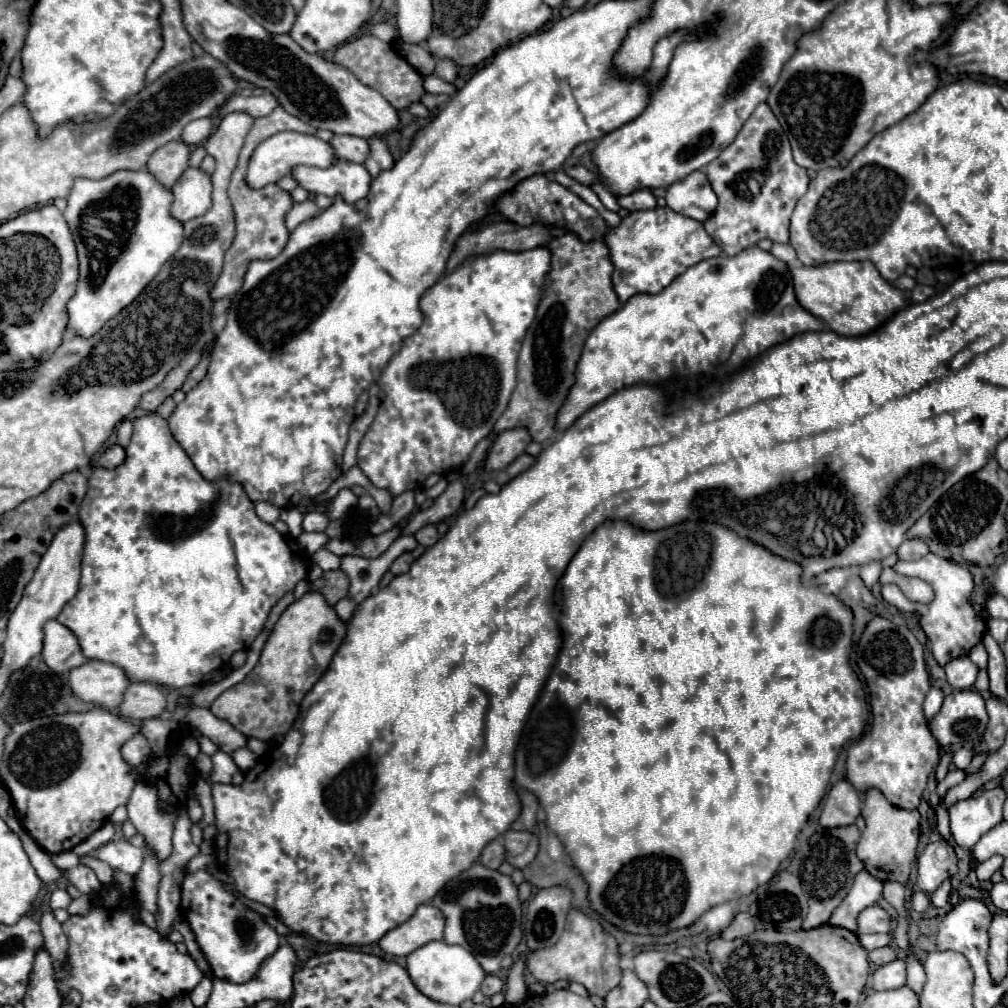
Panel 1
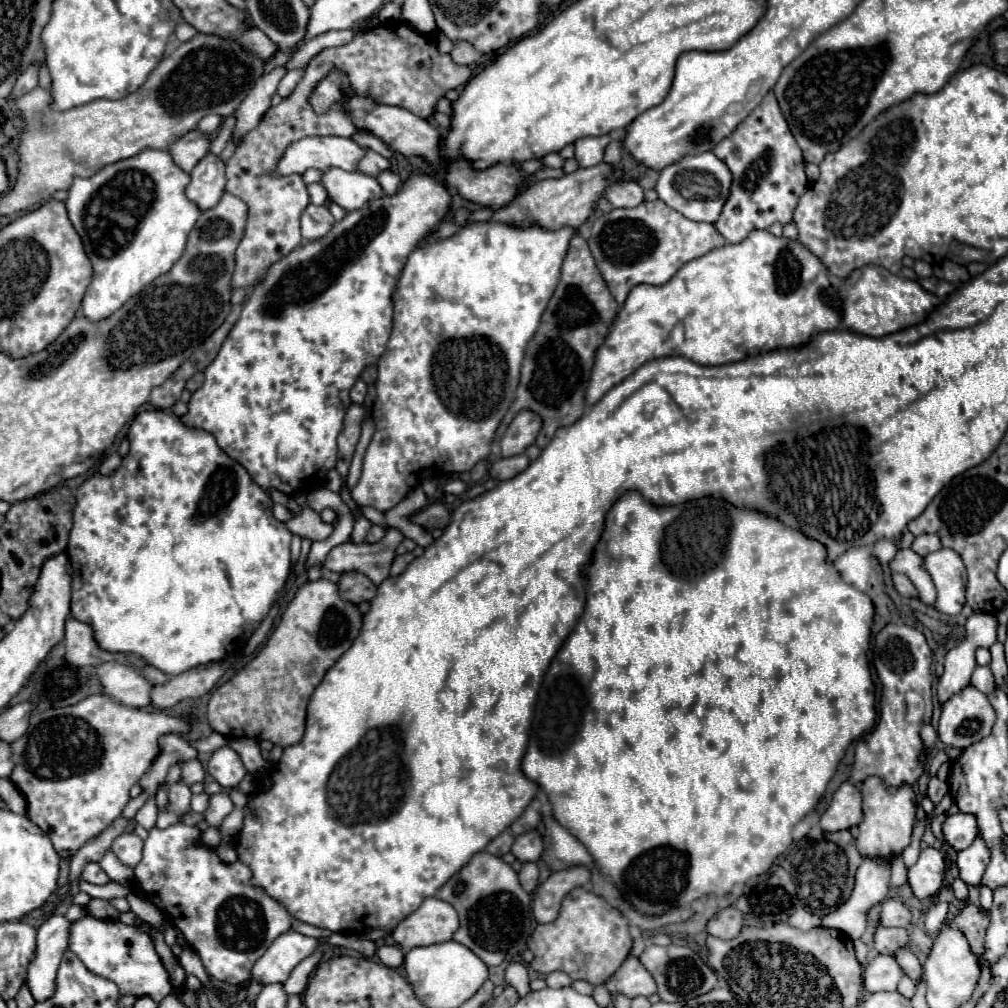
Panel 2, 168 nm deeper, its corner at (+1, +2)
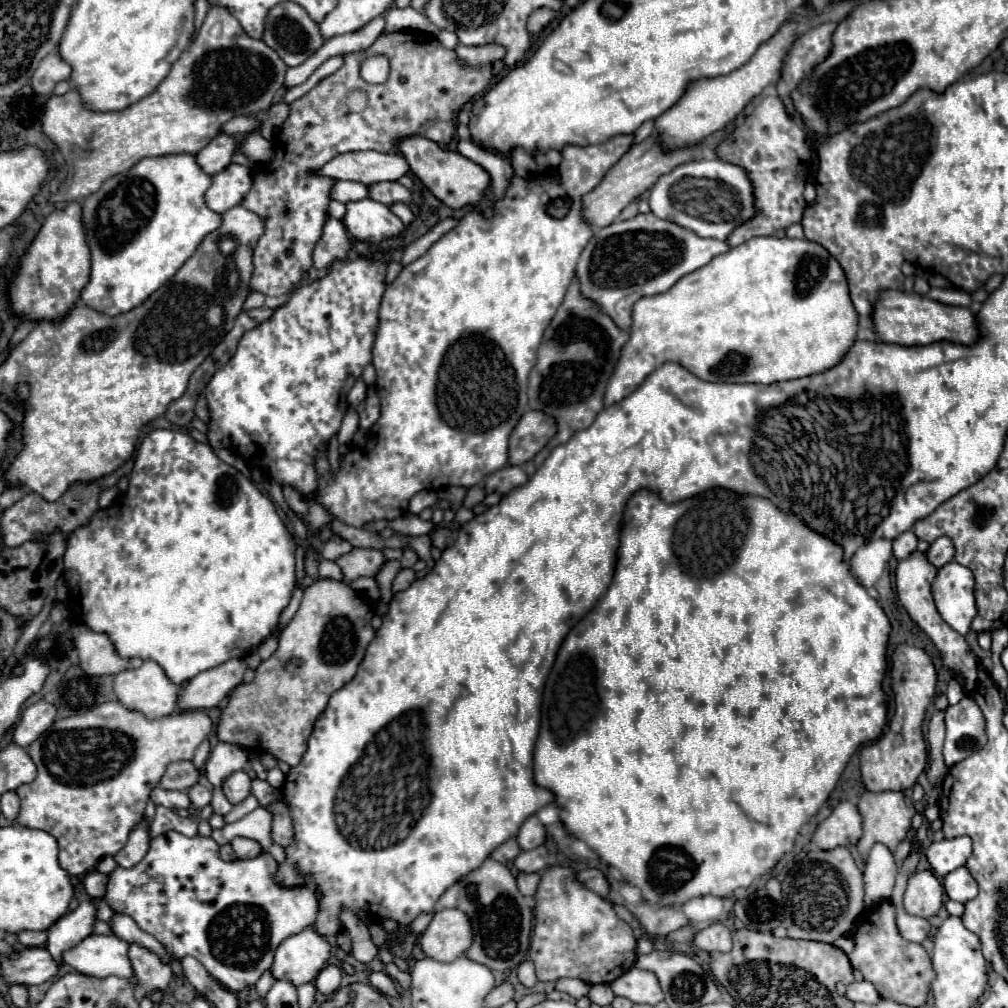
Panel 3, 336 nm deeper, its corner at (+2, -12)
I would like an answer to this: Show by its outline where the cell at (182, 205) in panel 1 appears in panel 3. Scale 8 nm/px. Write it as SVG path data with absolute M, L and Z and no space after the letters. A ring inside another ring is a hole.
M232 163L226 171L212 177L212 187L206 193L206 203L212 211L224 213L244 201L252 187L252 169Z

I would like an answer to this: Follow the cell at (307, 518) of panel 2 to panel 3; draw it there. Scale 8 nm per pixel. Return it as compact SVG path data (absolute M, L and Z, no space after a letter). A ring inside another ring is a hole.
M352 549L352 553L338 557L336 563L340 565L344 579L354 581L358 577L378 575L380 567L386 563L386 557L378 549Z

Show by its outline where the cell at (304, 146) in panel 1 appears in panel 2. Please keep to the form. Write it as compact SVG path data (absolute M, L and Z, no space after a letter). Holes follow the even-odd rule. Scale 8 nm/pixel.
M303 137L287 145L283 157L273 169L273 177L285 177L291 173L303 173L307 169L357 169L357 161L363 157L363 147L345 137Z

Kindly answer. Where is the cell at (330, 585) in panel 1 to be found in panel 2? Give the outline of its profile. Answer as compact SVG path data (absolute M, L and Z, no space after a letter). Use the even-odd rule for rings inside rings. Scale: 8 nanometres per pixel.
M343 573L337 585L339 585L341 599L351 601L351 603L371 601L371 597L375 597L375 591L377 591L371 579L363 577L363 573Z

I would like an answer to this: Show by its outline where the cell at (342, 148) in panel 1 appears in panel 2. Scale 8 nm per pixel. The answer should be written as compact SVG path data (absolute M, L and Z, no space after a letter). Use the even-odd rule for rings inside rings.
M367 149L365 151L365 155L359 159L359 165L357 165L357 169L361 171L361 173L367 173L367 175L371 175L371 177L375 177L379 171L385 171L385 169L389 169L391 165L389 165L389 161L385 159L385 157L381 157L377 151L373 151L373 149Z

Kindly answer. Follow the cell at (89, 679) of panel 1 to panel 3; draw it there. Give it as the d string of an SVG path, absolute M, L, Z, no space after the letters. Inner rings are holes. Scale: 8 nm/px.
M144 661L142 667L138 669L130 669L130 671L122 671L114 677L114 691L118 695L118 699L130 707L130 709L136 709L136 711L142 711L146 717L150 719L158 719L158 717L166 717L166 715L172 715L178 711L178 697L182 693L182 689L186 687L186 683L172 683L164 669L156 663L156 661Z

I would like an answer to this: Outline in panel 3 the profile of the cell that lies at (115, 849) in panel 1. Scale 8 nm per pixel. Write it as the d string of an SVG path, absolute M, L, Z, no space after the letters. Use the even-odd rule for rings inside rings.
M142 819L132 829L132 833L128 837L128 843L114 855L116 863L120 867L134 867L146 855L148 843L150 843L150 823L146 819Z

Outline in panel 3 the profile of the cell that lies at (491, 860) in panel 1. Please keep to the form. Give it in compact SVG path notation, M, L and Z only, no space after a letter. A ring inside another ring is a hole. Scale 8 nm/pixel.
M512 837L512 839L508 839L506 843L502 843L500 847L496 847L496 849L492 851L490 857L492 857L492 859L498 859L500 863L506 863L506 861L514 859L518 853L520 853L520 847L518 847L516 839Z

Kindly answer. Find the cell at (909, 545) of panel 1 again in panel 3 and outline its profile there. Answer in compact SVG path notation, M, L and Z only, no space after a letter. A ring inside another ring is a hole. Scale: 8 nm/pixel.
M938 537L930 549L928 549L928 559L930 563L934 563L934 567L944 567L946 563L950 563L954 559L954 543L948 537Z

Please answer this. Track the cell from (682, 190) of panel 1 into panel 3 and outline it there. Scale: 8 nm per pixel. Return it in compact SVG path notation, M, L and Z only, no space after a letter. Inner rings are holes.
M700 159L678 165L650 189L650 209L656 217L674 221L702 237L726 241L728 235L756 215L754 185L744 167L724 159Z

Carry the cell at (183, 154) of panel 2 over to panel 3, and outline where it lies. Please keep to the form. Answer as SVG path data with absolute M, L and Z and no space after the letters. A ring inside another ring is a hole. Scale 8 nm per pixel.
M220 133L196 157L198 157L200 167L206 173L214 175L214 173L220 173L224 167L228 167L232 163L232 157L234 157L236 151L238 151L238 141L234 139L234 135Z

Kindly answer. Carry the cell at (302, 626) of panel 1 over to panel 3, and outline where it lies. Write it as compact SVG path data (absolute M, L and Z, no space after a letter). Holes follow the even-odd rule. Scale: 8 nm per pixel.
M336 579L314 581L304 591L298 613L282 631L276 653L260 663L252 683L248 685L242 683L232 691L230 703L226 705L218 721L218 739L242 745L244 749L254 753L272 753L290 767L296 767L302 755L306 753L312 727L326 709L330 695L340 687L344 687L356 675L356 669L362 663L366 647L376 633L370 625L370 619L372 619L370 603L364 599L360 591Z

